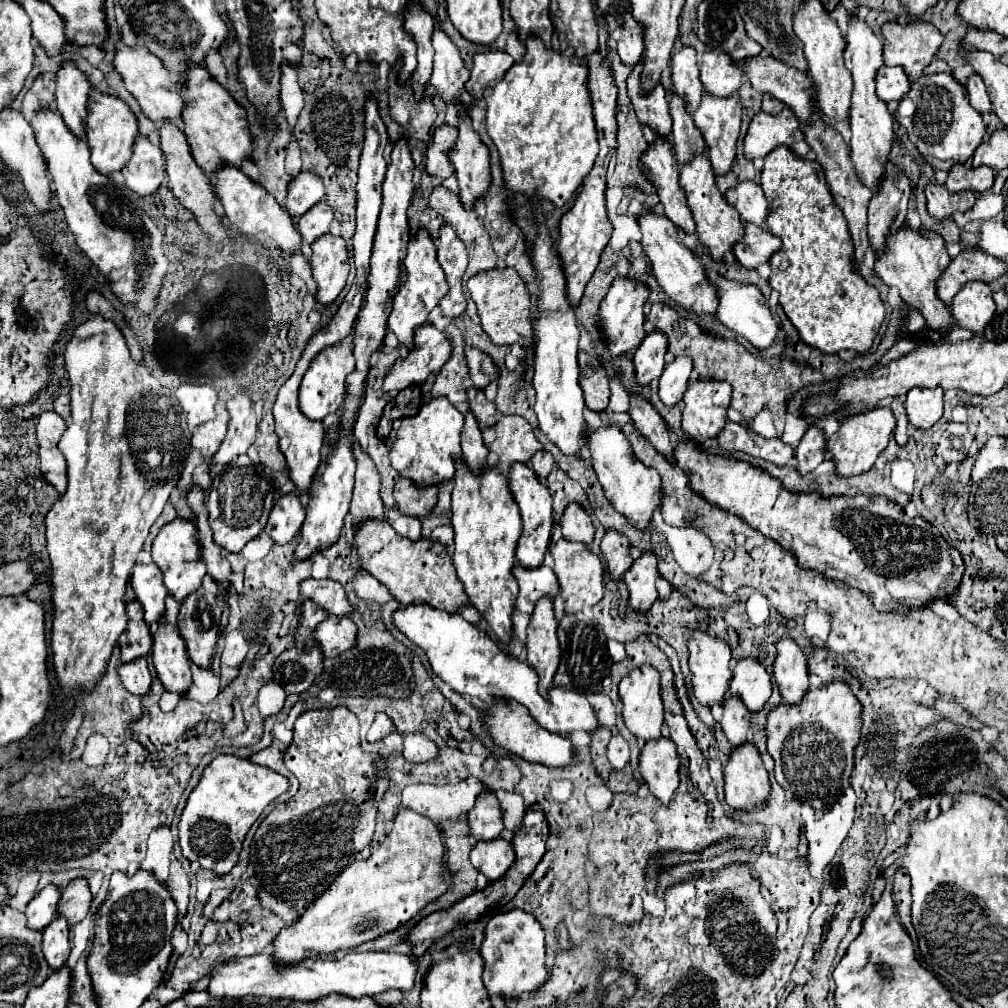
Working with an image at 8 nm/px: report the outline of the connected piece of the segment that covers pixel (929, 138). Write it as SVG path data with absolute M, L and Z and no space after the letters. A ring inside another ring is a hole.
M937 73L937 75L923 75L919 81L911 85L911 89L899 101L895 119L899 121L899 125L907 129L909 141L919 149L923 159L929 161L933 169L949 171L953 165L969 161L975 149L983 143L985 123L981 113L993 111L993 105L987 95L985 83L977 73L969 77L967 93L965 87L953 79L953 75ZM967 93L971 103L967 99Z

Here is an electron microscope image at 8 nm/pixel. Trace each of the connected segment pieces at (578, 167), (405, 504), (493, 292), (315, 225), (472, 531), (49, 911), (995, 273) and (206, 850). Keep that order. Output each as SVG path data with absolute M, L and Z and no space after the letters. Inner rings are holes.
M535 35L525 39L525 45L527 45L527 53L523 55L523 59L513 63L513 67L505 73L501 83L497 83L495 87L487 87L485 91L487 133L499 151L507 189L513 195L517 193L523 193L527 197L537 195L561 207L567 203L567 199L571 199L575 189L583 183L599 151L591 91L587 85L589 69L587 63L579 59L573 49L565 49L565 51L547 49L543 41Z
M399 479L395 485L395 499L397 499L397 507L405 513L405 515L413 515L413 517L427 517L435 503L437 503L437 493L439 487L425 487L425 489L417 489L415 483L411 483L409 479Z
M511 267L481 271L467 281L467 287L477 305L481 325L493 343L497 345L519 343L523 347L533 343L535 337L531 327L531 295L523 279Z
M319 201L315 207L311 207L311 211L307 211L307 215L299 219L299 233L303 241L313 243L321 235L329 233L331 221L333 221L331 207L325 201Z
M471 411L463 413L465 417L465 425L461 429L461 447L463 447L463 459L455 457L455 477L453 477L453 505L451 505L451 525L454 529L454 551L453 551L453 565L457 571L459 581L465 585L465 593L469 597L469 603L473 607L477 607L485 621L489 623L489 627L495 631L495 635L503 641L509 643L509 631L513 627L511 623L511 613L515 607L515 599L517 599L517 583L511 575L511 567L515 563L515 543L519 539L522 532L522 520L519 512L519 507L515 507L515 499L509 491L507 485L507 477L497 473L495 467L487 465L487 455L489 449L483 445L481 439L481 429L479 423L475 421L475 415L471 415ZM467 465L471 465L471 469L481 469L483 471L477 475L473 473Z
M47 885L41 893L37 893L25 909L27 927L31 927L33 931L43 931L57 917L55 907L57 907L59 895L61 891L55 885Z
M963 251L945 267L941 277L937 279L937 295L939 299L951 307L951 301L959 289L963 289L969 281L993 281L1005 275L1007 265L991 255L983 255L983 251Z
M235 755L215 757L189 795L179 821L179 845L183 855L189 861L199 861L203 869L209 869L219 877L227 875L237 863L243 839L251 825L273 799L287 791L287 777L267 767L259 767L249 759L239 759Z

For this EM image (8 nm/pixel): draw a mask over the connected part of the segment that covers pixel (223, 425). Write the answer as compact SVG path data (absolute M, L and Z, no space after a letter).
M217 403L215 405L215 419L211 419L209 423L203 423L199 425L195 431L193 431L193 439L191 439L191 445L209 461L215 451L219 449L219 445L223 443L225 439L225 433L227 433L227 423L229 423L229 413L225 409L225 403Z

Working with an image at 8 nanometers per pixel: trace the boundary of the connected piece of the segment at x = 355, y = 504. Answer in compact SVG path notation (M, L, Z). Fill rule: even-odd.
M357 441L353 445L353 453L355 453L355 459L357 459L357 471L355 471L355 491L353 491L353 501L351 501L351 511L349 513L353 517L353 531L355 531L363 521L367 521L367 519L385 519L385 515L383 515L383 501L379 497L379 473L375 469L375 463L371 461L371 457L367 453L361 451Z

